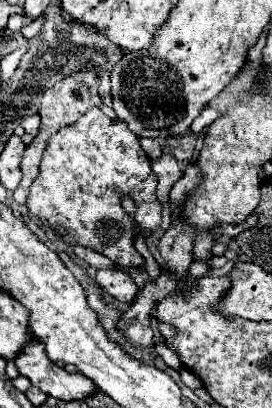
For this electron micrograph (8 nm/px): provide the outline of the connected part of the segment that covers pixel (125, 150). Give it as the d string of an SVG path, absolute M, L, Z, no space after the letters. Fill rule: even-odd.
M93 108L75 124L61 128L53 138L49 138L39 166L39 176L35 178L27 198L27 208L57 236L61 236L67 246L91 248L125 268L145 266L145 258L135 250L135 236L141 232L147 238L161 224L161 204L155 198L155 188L157 176L151 170L151 160L143 152L139 138L127 128L123 120L111 120L105 112ZM123 196L129 196L135 202L133 218L129 218L121 206Z

